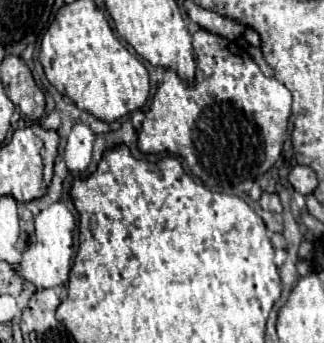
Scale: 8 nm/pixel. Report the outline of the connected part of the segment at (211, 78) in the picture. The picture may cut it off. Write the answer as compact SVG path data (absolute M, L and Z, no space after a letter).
M197 30L193 34L193 50L197 54L197 70L195 70L195 78L191 84L187 84L185 80L181 80L173 70L165 70L163 74L163 82L159 84L155 96L153 96L153 104L151 104L151 110L145 114L145 120L143 120L143 126L141 126L141 132L139 132L139 150L145 152L145 154L173 154L173 156L179 156L187 162L189 170L195 174L195 176L203 176L209 180L209 184L215 188L215 186L223 186L225 182L229 184L239 184L239 182L245 182L245 180L251 180L255 176L263 176L281 156L281 148L283 148L283 142L285 142L285 136L287 136L287 124L289 124L289 114L291 114L291 92L275 78L267 78L259 66L253 62L253 58L247 54L245 48L241 48L239 44L235 46L233 40L227 40L227 38L221 38L213 32L207 32L207 30Z

